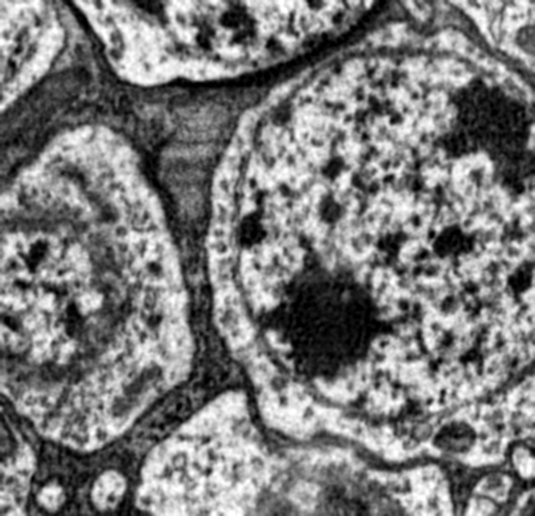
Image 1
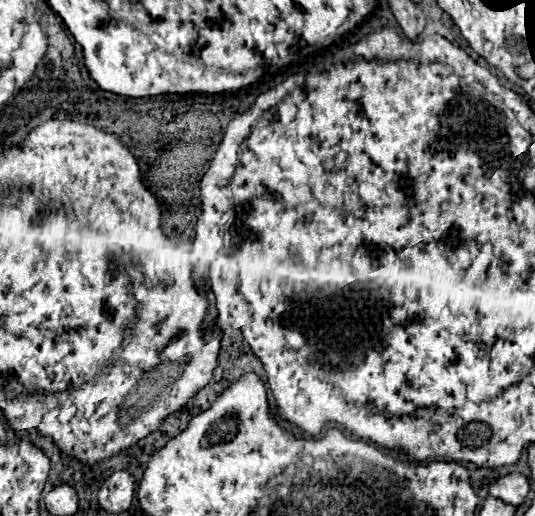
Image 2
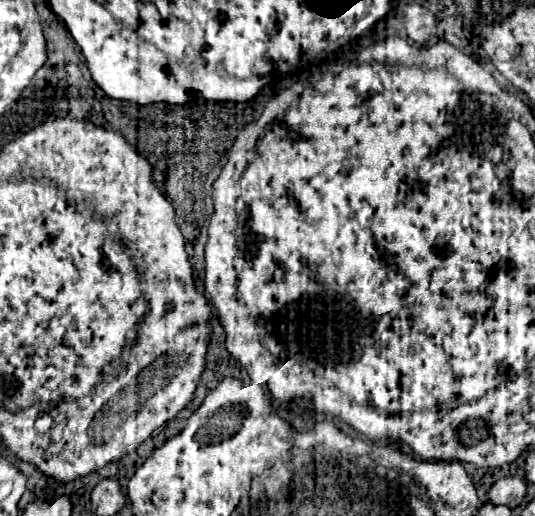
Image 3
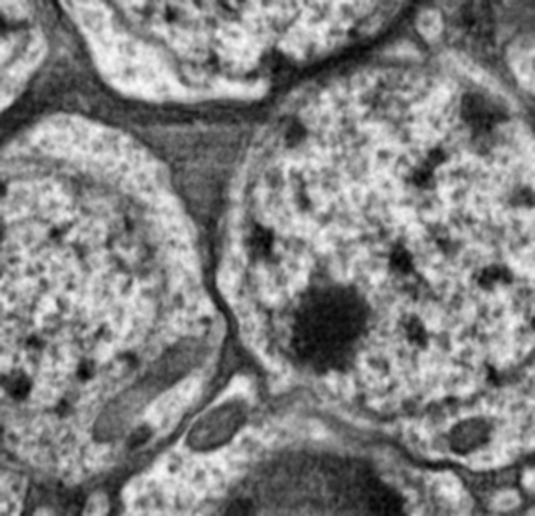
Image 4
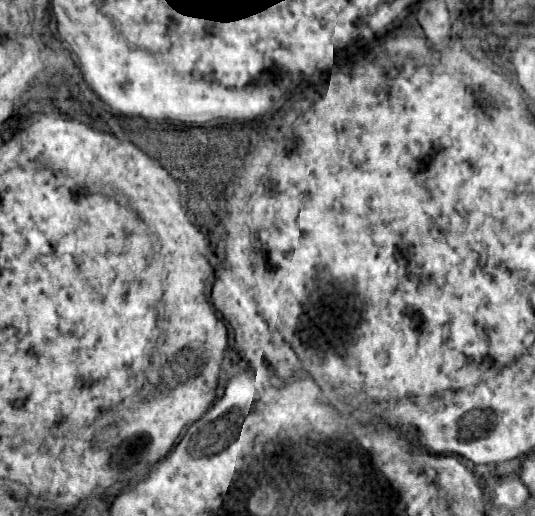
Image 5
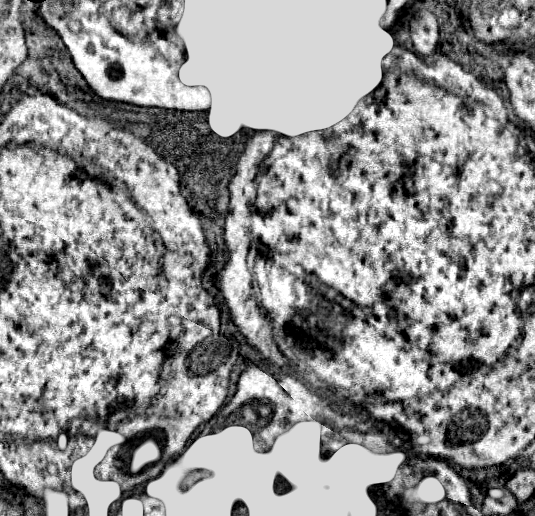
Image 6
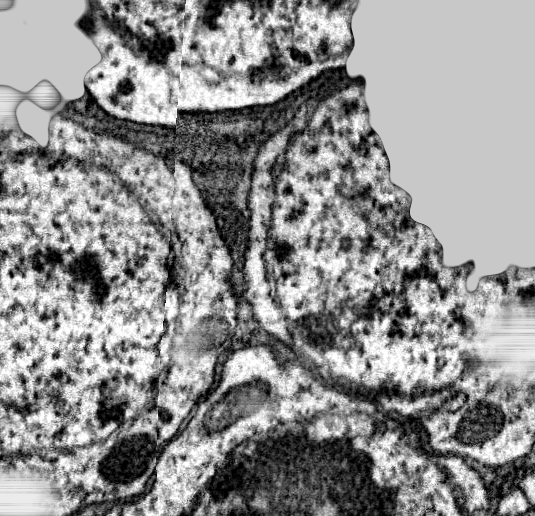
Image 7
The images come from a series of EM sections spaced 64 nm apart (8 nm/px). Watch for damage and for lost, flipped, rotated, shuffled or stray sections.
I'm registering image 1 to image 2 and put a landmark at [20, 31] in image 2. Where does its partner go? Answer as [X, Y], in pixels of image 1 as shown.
[34, 28]

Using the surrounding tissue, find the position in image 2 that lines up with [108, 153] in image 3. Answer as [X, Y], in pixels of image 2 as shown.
[102, 151]

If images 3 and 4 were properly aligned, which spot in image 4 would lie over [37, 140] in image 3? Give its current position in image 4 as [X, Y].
[45, 135]

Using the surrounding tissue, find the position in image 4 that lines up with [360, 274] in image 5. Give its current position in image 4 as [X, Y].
[358, 284]

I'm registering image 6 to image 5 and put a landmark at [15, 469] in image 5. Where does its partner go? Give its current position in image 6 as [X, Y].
[28, 465]

